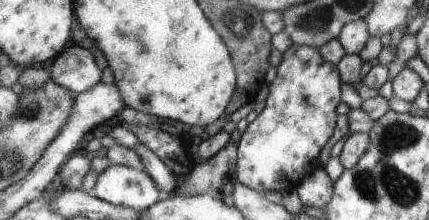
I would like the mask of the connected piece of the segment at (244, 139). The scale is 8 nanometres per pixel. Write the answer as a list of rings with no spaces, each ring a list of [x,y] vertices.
[[[292,44],[290,47],[287,47],[287,50],[284,51],[282,62],[280,66],[277,68],[277,74],[272,84],[269,85],[269,94],[266,98],[264,109],[258,113],[257,117],[247,125],[244,133],[241,134],[240,141],[238,141],[237,145],[237,181],[246,187],[260,190],[263,192],[266,191],[278,191],[278,185],[280,185],[280,177],[282,177],[282,181],[286,183],[282,189],[286,189],[287,192],[292,191],[293,188],[298,186],[298,183],[304,179],[304,171],[314,171],[316,167],[318,167],[318,155],[320,155],[320,151],[322,151],[322,147],[328,143],[328,139],[332,137],[332,131],[334,131],[334,127],[336,127],[336,107],[338,107],[338,103],[340,103],[340,72],[336,71],[336,66],[329,61],[327,61],[324,57],[320,57],[319,48],[308,47],[308,45],[298,45]]]

